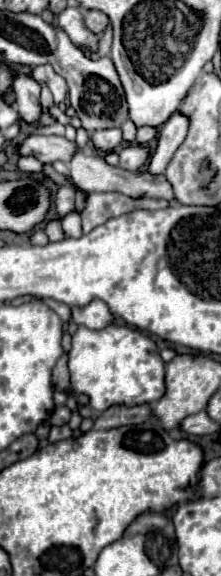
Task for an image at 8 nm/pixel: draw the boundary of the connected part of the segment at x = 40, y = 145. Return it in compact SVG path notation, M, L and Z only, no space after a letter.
M35 134L35 136L29 136L25 138L25 142L19 146L19 154L31 154L35 156L37 160L41 162L55 162L55 160L61 160L65 164L71 162L71 158L81 152L81 148L67 140L65 136L41 136L41 134Z

